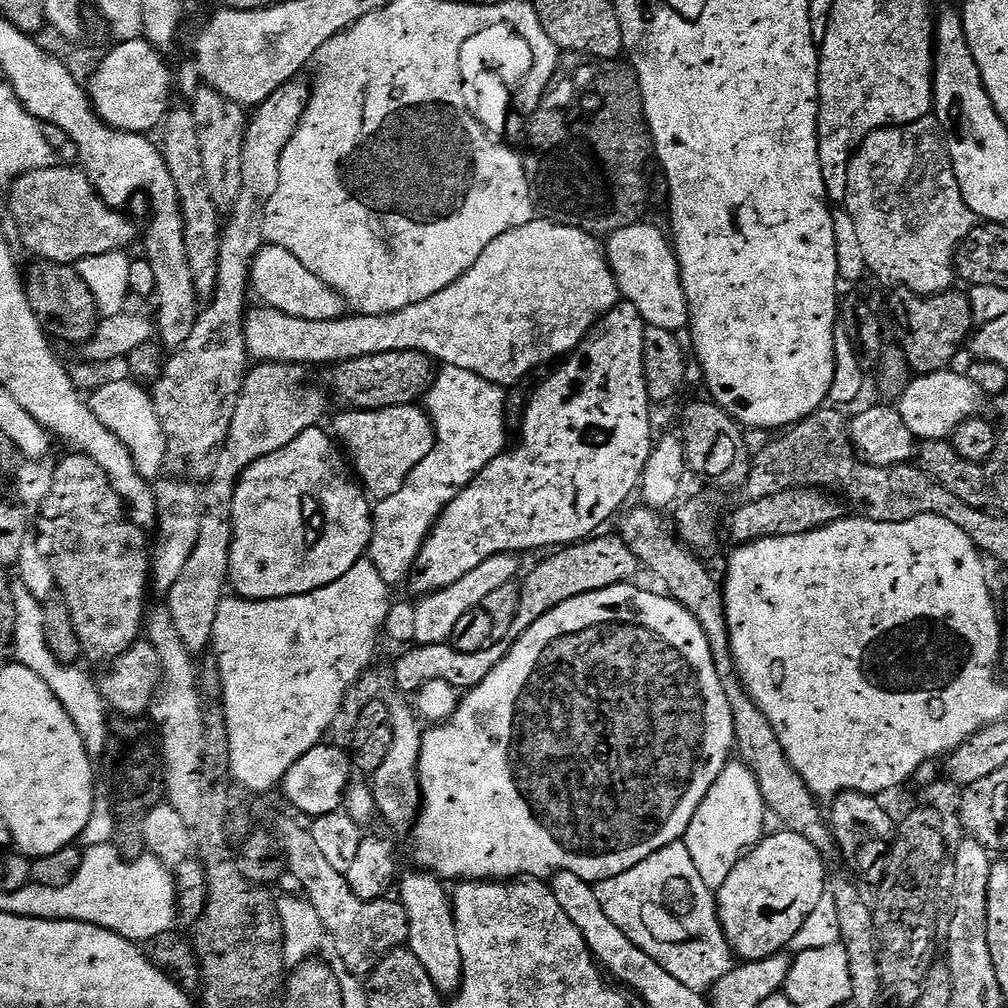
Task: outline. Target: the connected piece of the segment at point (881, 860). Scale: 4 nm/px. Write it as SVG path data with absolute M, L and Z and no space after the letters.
M842 792L831 801L832 816L830 812L832 833L836 836L841 857L864 875L865 885L868 883L871 886L879 885L888 870L888 853L898 831L894 820L892 824L891 814L876 800L879 799L875 795L866 792Z

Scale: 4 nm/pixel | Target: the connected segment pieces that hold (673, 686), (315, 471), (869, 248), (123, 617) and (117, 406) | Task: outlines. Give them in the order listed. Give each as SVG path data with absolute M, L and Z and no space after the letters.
M629 582L629 583L627 583L627 584L615 584L615 585L614 585L614 586L610 586L610 587L609 587L609 588L607 588L607 589L606 589L606 590L594 590L594 591L593 591L593 592L591 592L591 593L590 593L590 594L582 594L582 595L581 595L581 596L579 596L579 597L578 597L578 598L570 598L570 599L569 599L569 600L567 600L567 601L566 601L566 602L562 602L562 603L561 603L561 604L559 604L559 605L558 605L558 606L554 606L554 610L550 610L550 611L549 611L549 612L547 612L547 613L546 613L546 615L544 615L544 616L543 616L543 617L542 617L542 618L538 618L538 622L534 622L534 626L530 626L530 630L526 630L526 631L525 631L525 632L524 632L524 633L523 633L523 634L521 634L521 636L519 636L519 637L518 637L518 639L516 639L516 642L515 642L515 644L513 644L513 646L512 646L512 649L510 649L510 651L509 651L509 652L508 652L508 653L507 653L507 654L506 654L506 655L505 655L505 656L504 656L504 660L503 660L503 661L502 661L502 662L498 662L498 666L494 666L494 670L490 670L490 674L486 674L486 678L485 678L485 679L484 679L484 681L482 681L482 682L481 682L481 684L479 684L479 686L477 686L477 687L476 687L476 688L470 688L470 689L467 689L467 691L465 691L465 692L464 692L464 693L463 693L463 696L462 696L462 699L461 699L461 702L460 702L460 704L459 704L459 706L458 706L458 707L457 707L457 708L456 708L456 709L455 709L455 710L454 710L454 714L453 714L453 715L452 715L452 717L450 717L450 718L449 718L449 719L448 719L448 720L446 720L446 721L444 721L444 723L443 723L443 724L434 724L434 725L431 725L431 727L429 727L429 728L428 728L428 729L427 729L427 731L425 731L425 732L424 732L424 733L423 733L423 735L422 735L422 750L421 750L421 751L420 751L420 794L421 794L421 797L422 797L422 807L421 807L421 810L420 810L420 814L419 814L419 816L417 816L417 818L416 818L416 822L415 822L415 825L414 825L414 833L415 833L415 832L416 832L416 838L417 838L417 840L418 840L418 842L419 842L419 844L420 844L420 856L421 856L421 858L422 858L422 859L423 859L423 860L424 860L424 864L423 864L423 867L424 867L424 868L425 868L425 869L427 869L427 871L429 871L429 872L431 872L431 873L433 873L433 874L435 874L435 875L436 875L436 876L437 876L437 877L440 877L440 878L443 878L443 879L444 879L444 880L445 880L445 881L448 881L448 880L452 880L452 881L451 881L451 882L463 882L463 881L466 881L466 880L508 880L508 879L509 879L509 878L524 878L524 877L528 877L528 878L548 878L548 877L551 877L551 876L552 876L552 875L553 875L553 874L555 874L555 873L557 873L557 872L569 872L569 873L570 873L570 874L578 874L578 878L582 878L582 879L583 879L583 880L586 880L586 881L589 881L589 882L595 882L595 881L598 881L598 880L605 880L605 879L606 879L606 878L614 878L614 877L615 877L615 876L617 876L617 875L618 875L618 874L622 874L622 873L623 873L623 872L625 872L625 871L626 871L626 870L630 870L630 869L631 869L631 868L633 868L633 867L634 867L634 866L638 866L638 862L642 862L642 861L643 861L643 860L645 860L645 859L646 859L646 858L650 858L650 854L654 854L654 853L655 853L655 852L657 852L657 851L658 851L658 850L662 850L662 849L663 849L663 848L664 848L664 847L666 847L666 846L667 846L667 844L675 844L675 843L677 843L677 841L679 841L679 840L680 840L680 839L681 839L681 837L683 837L683 835L684 835L684 833L685 833L685 832L687 832L687 830L688 830L688 827L689 827L689 826L690 826L690 822L691 822L691 821L692 821L692 819L693 819L693 818L694 818L694 814L695 814L695 813L696 813L696 811L697 811L697 810L698 810L698 806L702 806L702 802L703 802L703 801L704 801L704 799L705 799L705 798L706 798L706 794L707 794L707 793L708 793L708 791L709 791L709 790L710 790L710 786L714 786L714 782L718 782L718 774L722 774L722 770L723 770L723 769L724 769L724 768L725 768L725 766L727 766L727 765L728 765L728 764L729 764L729 762L730 762L730 761L731 761L731 760L732 760L732 759L733 759L733 756L734 756L734 749L735 749L735 746L736 746L736 735L735 735L735 734L734 734L734 718L733 718L733 717L732 717L732 711L731 711L731 710L730 710L730 702L726 702L726 694L722 694L722 682L721 682L721 681L720 681L720 679L719 679L719 678L718 678L718 670L714 670L714 658L713 658L713 657L712 657L712 655L711 655L711 654L710 654L710 642L706 642L706 634L702 634L702 626L698 626L698 622L697 622L697 621L696 621L696 619L695 619L695 618L694 618L694 614L693 614L693 613L692 613L692 612L688 612L688 611L687 611L687 610L686 610L686 609L684 609L684 608L683 608L683 607L682 607L682 606L681 606L681 605L680 605L680 604L679 604L679 602L678 602L678 601L676 601L676 600L674 600L674 599L672 599L672 597L671 597L671 596L669 596L669 595L667 595L667 594L661 594L661 596L659 596L659 594L658 594L658 593L656 593L656 592L647 592L647 590L646 590L646 589L644 589L644 588L635 588L635 586L634 586L634 585L635 585L635 583L632 583L632 582Z
M317 426L298 434L294 442L254 462L240 475L232 507L230 588L245 600L277 600L301 596L338 582L346 570L365 559L372 543L373 505L354 475L341 445Z
M935 115L922 118L918 122L909 124L898 124L890 128L879 128L874 134L870 134L862 141L856 153L852 155L852 161L848 167L848 185L846 186L846 198L842 202L847 209L850 218L854 220L854 227L858 230L859 241L862 242L863 257L867 271L873 276L876 275L882 283L887 286L908 288L920 296L933 296L939 292L949 291L953 287L952 280L957 279L956 275L956 252L960 249L960 243L971 234L973 228L977 227L978 218L966 206L966 198L958 186L958 178L954 174L954 166L948 149L948 134L944 131Z
M73 451L72 456L64 456L59 461L55 461L53 470L53 486L50 494L46 498L42 507L44 520L48 523L48 536L52 539L52 552L50 551L50 559L52 563L53 573L56 576L56 586L59 595L66 602L66 606L70 606L70 618L74 618L74 630L78 630L78 642L82 646L84 656L92 659L96 664L107 665L109 662L118 659L126 650L130 650L130 646L135 640L141 639L142 629L146 624L146 607L144 608L144 591L147 593L150 588L150 540L146 537L145 529L138 527L128 516L124 499L116 493L114 486L106 470L102 470L102 466L98 466L98 462L94 462L94 458L85 456L83 452Z
M131 378L112 380L100 387L92 396L89 395L89 408L102 426L106 426L124 446L126 446L138 472L149 482L160 476L164 465L164 456L168 449L165 430L153 408L151 393Z

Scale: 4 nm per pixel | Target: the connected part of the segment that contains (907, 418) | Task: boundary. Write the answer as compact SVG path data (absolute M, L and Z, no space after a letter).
M952 371L916 376L901 394L898 410L902 414L902 422L910 426L917 441L948 440L959 424L981 411L982 393L978 386L974 386L974 382L970 382L970 378L963 371Z

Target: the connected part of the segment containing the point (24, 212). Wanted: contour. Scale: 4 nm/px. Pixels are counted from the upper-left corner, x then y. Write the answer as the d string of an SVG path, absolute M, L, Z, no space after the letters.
M79 167L34 168L30 172L23 172L11 181L12 193L8 196L7 211L14 218L20 231L23 247L33 252L33 257L42 260L53 260L59 264L75 265L77 262L101 256L110 252L131 249L131 244L138 240L138 228L130 217L124 216L123 211L112 208L99 194L90 182L88 175Z

